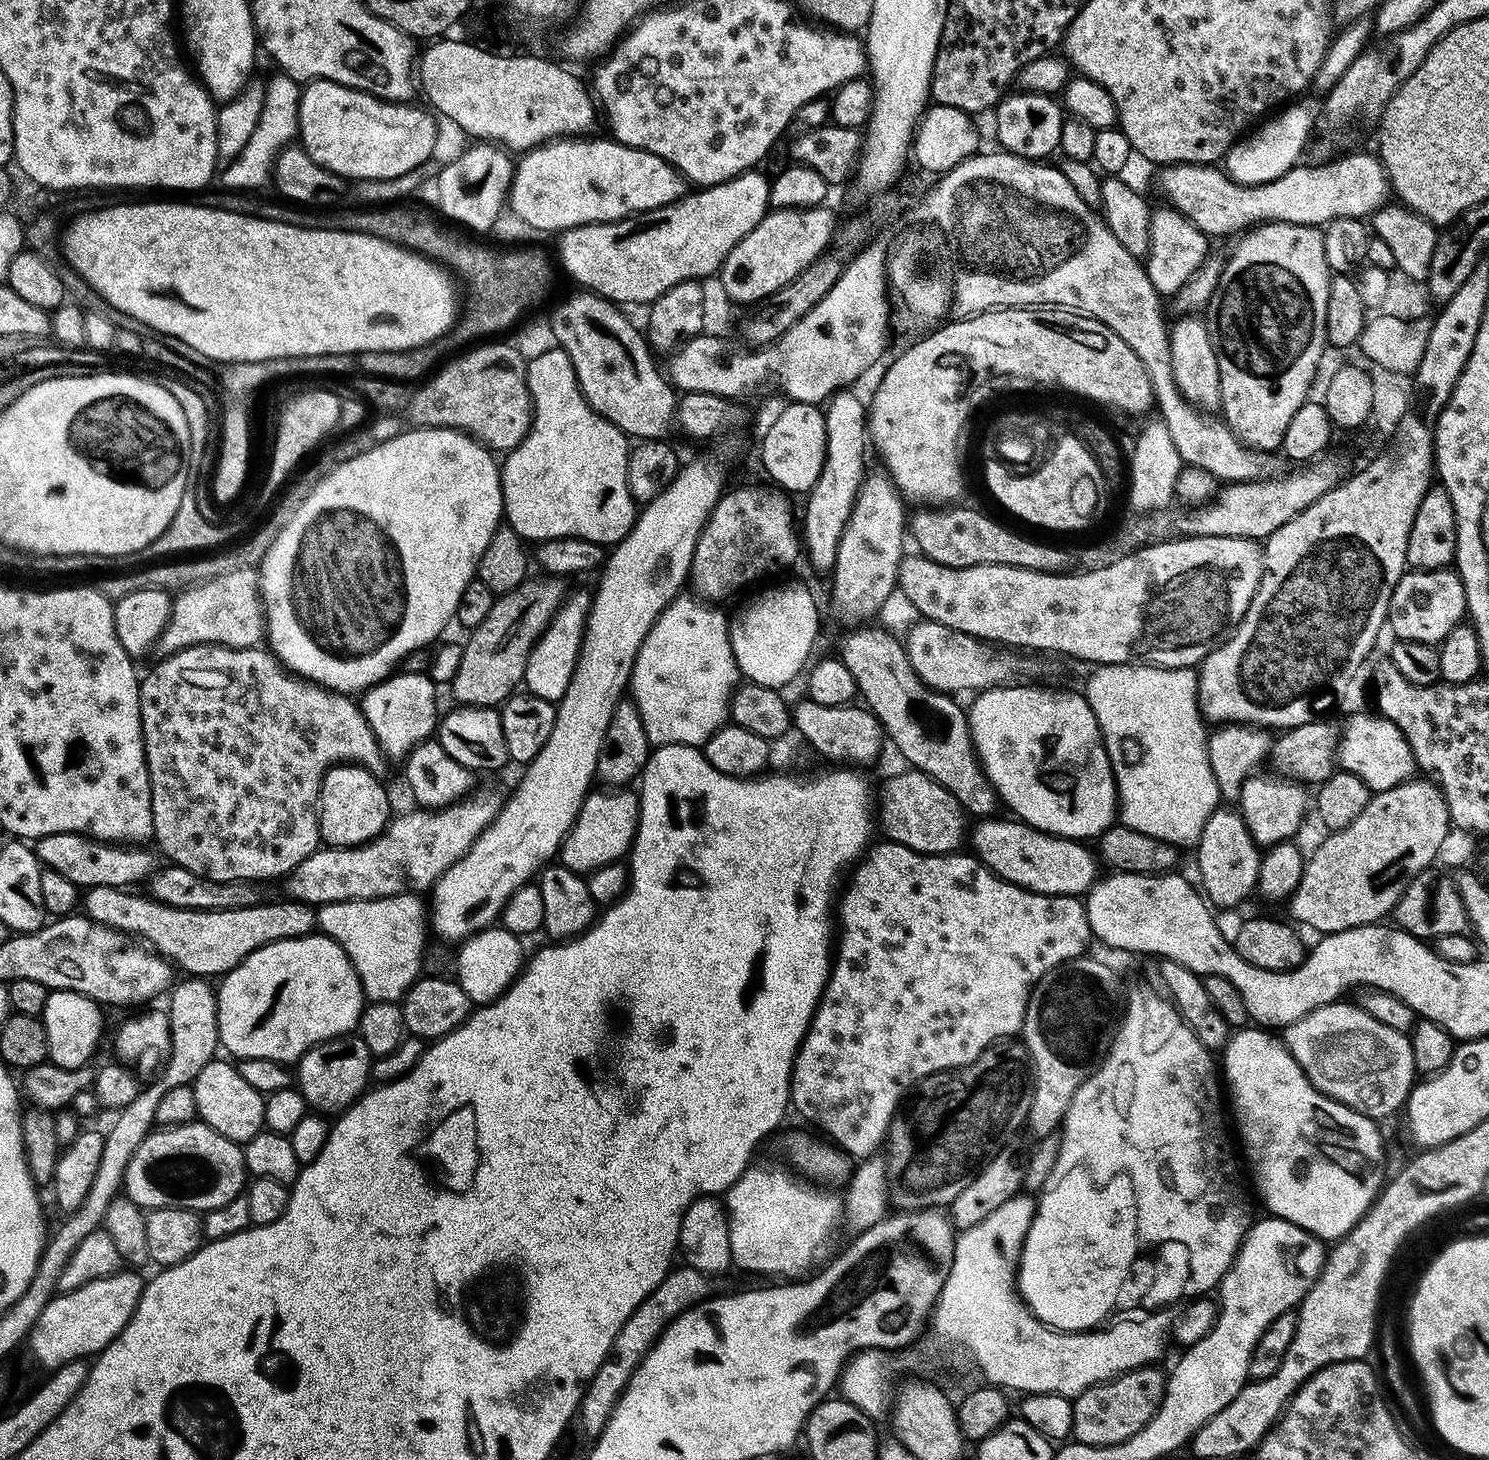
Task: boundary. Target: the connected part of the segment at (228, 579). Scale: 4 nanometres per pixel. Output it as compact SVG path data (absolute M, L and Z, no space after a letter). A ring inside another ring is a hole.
M253 569L235 570L210 581L177 591L168 624L158 641L161 653L171 654L199 644L255 648L265 639L264 605L260 603L258 576Z

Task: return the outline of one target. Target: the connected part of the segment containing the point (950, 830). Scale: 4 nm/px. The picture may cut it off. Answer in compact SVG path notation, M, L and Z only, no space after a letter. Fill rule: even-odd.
M907 770L892 776L884 784L884 789L878 792L878 828L885 832L887 839L893 844L901 844L915 852L921 852L927 856L946 856L961 851L960 843L965 843L966 833L970 828L970 817L964 807L934 778L930 778L924 772Z

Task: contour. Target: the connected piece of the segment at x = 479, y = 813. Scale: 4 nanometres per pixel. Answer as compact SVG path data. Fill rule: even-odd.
M478 792L446 808L397 815L379 836L357 848L317 848L310 858L288 873L283 881L288 891L285 893L301 904L319 906L343 900L380 900L383 896L420 894L423 888L424 891L431 889L441 874L467 854L472 843L500 812L502 796L496 792Z

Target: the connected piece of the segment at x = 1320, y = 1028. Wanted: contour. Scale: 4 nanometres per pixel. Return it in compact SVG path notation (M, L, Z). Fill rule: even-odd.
M1337 1002L1327 1004L1314 1009L1306 1014L1298 1022L1283 1029L1282 1039L1290 1054L1302 1066L1302 1070L1308 1076L1309 1082L1322 1094L1326 1094L1331 1100L1342 1102L1350 1106L1356 1112L1364 1116L1381 1118L1388 1116L1405 1107L1408 1093L1414 1087L1414 1081L1418 1073L1414 1066L1414 1054L1412 1053L1412 1041L1407 1035L1383 1025L1370 1013L1355 1004Z

